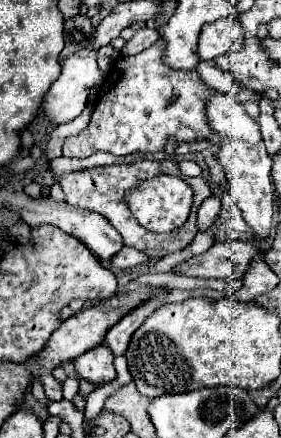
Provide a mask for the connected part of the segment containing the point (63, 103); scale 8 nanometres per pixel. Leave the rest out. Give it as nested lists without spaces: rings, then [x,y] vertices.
[[[77,54],[63,62],[61,76],[51,84],[43,96],[41,112],[53,124],[67,124],[75,120],[87,106],[89,88],[105,80],[95,58],[81,58]]]

